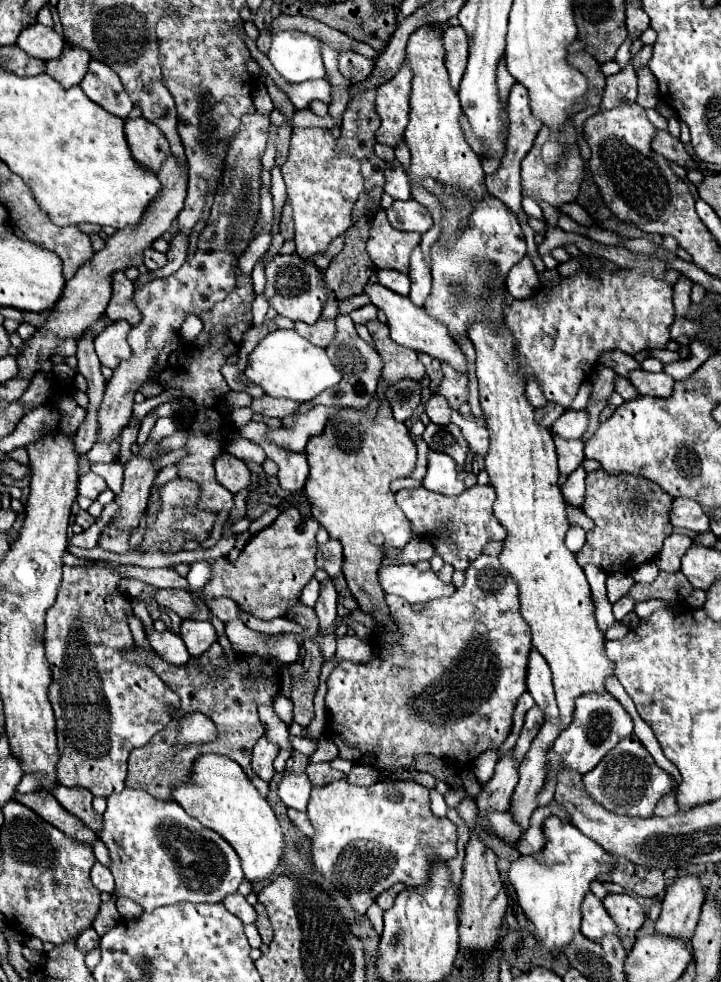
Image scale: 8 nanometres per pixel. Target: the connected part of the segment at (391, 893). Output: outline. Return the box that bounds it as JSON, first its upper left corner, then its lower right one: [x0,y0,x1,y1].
[376,884,406,910]

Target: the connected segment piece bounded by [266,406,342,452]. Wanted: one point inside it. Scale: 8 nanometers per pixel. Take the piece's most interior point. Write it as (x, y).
(295, 438)

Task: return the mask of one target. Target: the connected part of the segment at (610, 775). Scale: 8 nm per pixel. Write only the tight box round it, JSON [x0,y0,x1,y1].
[584,734,676,818]

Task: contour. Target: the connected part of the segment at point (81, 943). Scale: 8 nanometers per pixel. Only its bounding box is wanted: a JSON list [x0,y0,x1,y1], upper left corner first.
[76,928,100,952]

